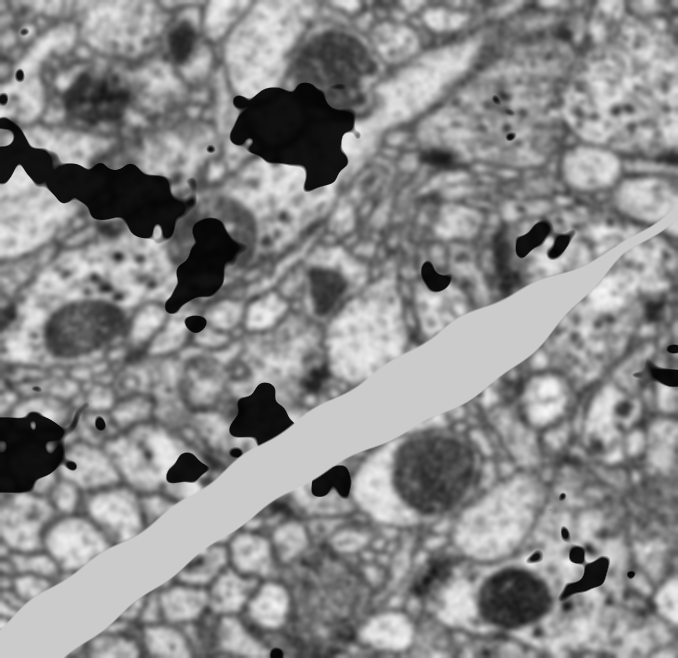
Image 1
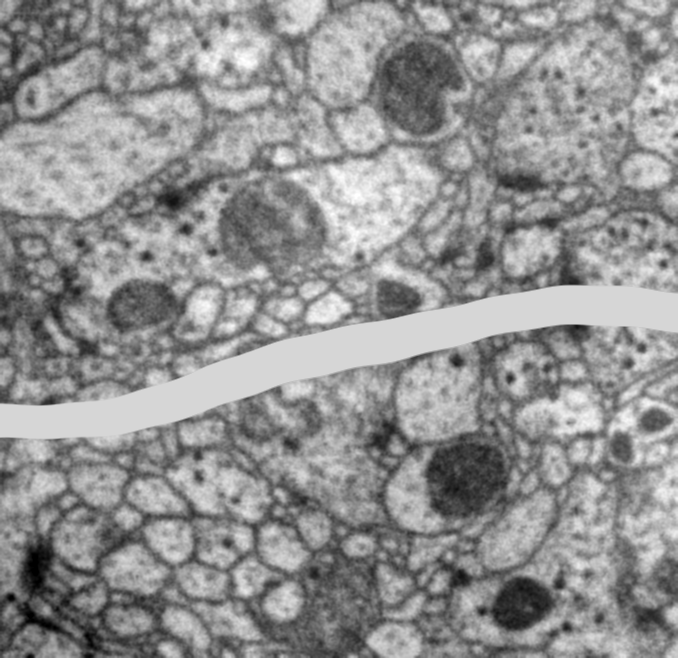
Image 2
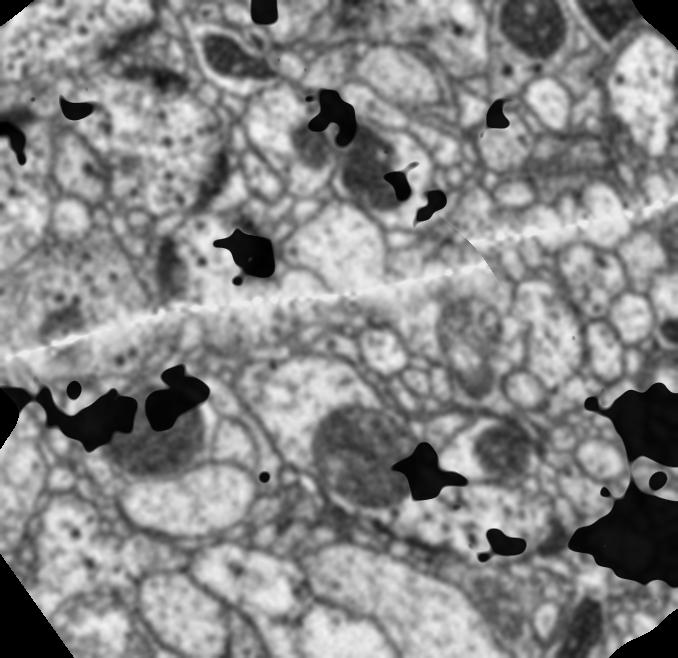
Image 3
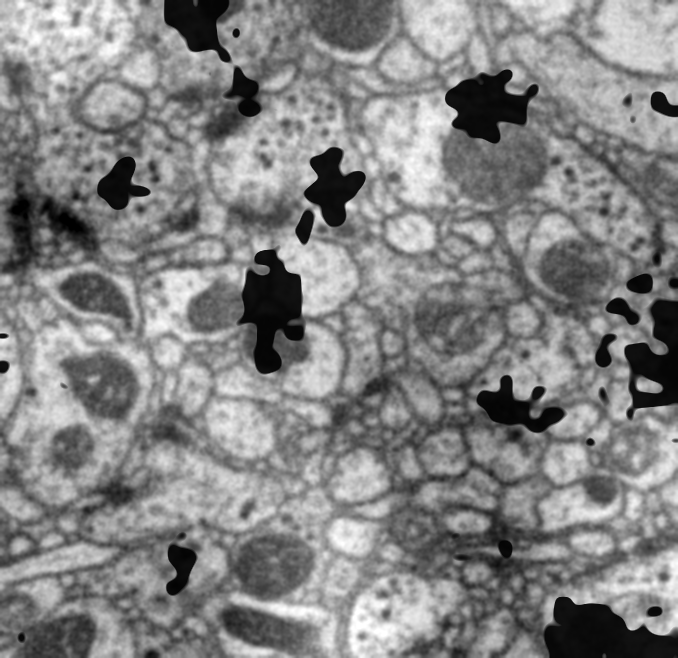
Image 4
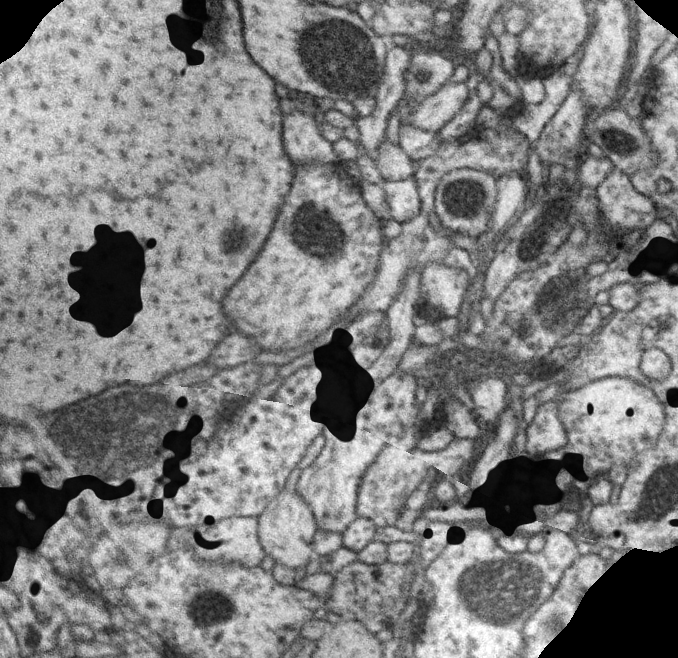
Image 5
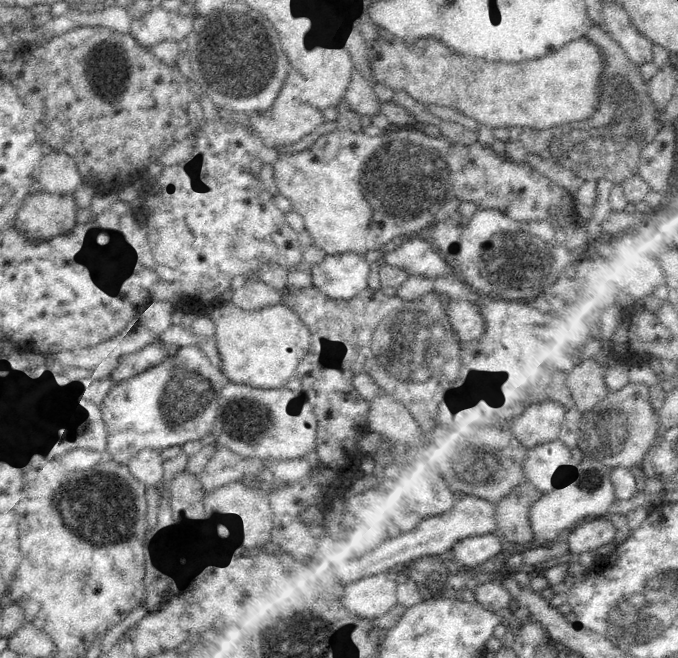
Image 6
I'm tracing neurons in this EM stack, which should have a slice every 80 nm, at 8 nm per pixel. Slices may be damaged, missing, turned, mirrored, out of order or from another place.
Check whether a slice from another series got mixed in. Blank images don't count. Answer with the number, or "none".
5

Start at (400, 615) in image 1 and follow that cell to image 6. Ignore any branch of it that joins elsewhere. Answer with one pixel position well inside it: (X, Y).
(372, 598)

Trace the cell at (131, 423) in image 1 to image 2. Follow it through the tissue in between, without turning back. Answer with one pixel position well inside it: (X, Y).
(194, 435)

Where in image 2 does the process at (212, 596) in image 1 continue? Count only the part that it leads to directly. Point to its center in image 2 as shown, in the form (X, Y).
(250, 577)

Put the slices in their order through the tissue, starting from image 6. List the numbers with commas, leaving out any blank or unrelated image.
6, 4, 3, 2, 1

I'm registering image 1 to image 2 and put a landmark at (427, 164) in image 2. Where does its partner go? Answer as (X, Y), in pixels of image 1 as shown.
(349, 143)

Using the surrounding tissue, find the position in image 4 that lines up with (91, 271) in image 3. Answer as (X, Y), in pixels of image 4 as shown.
(189, 59)

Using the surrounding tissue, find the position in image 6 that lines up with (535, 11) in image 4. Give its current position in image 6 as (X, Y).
(403, 28)

